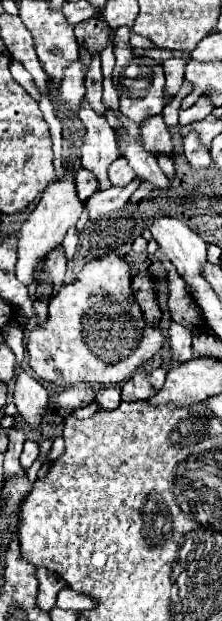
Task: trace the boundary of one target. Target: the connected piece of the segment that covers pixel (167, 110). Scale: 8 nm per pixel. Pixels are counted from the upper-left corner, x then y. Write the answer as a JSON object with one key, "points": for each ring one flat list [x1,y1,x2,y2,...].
{"points":[[177,96,169,106,163,108,163,118,165,118,165,124,169,128,175,128,179,124,179,106,181,106,181,96]]}

